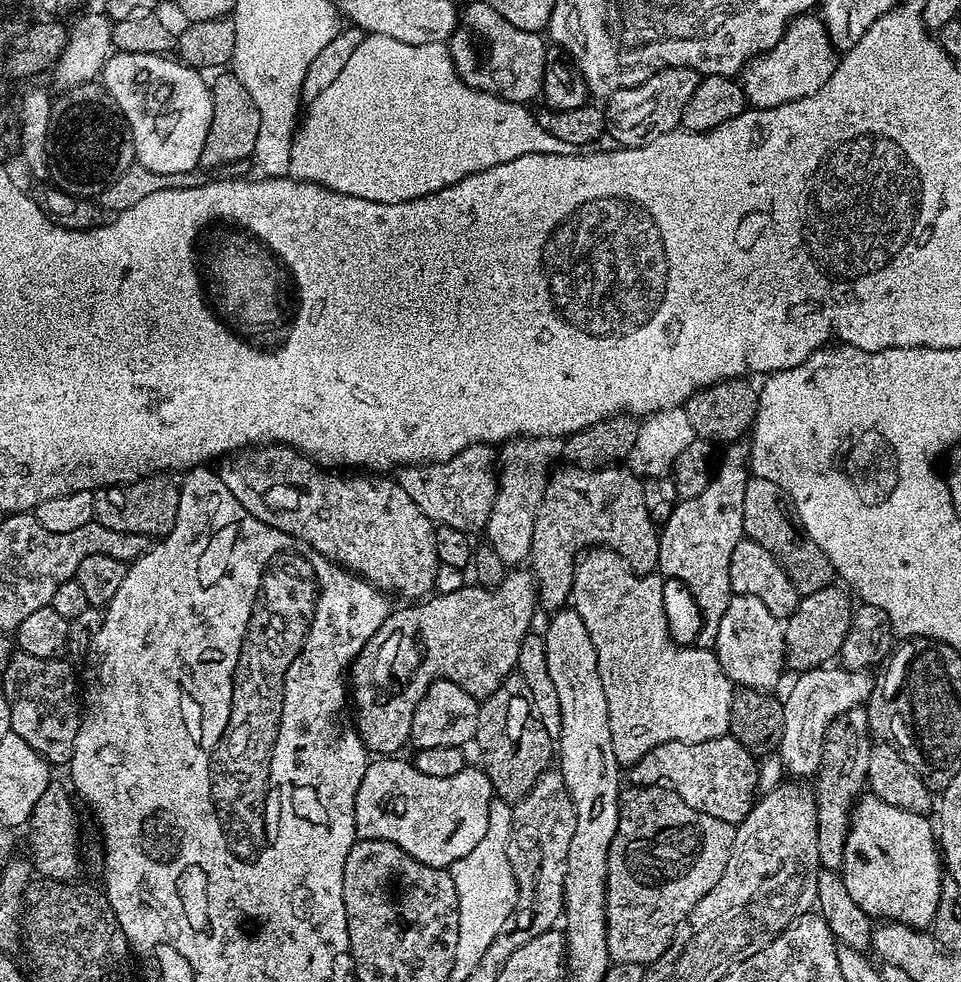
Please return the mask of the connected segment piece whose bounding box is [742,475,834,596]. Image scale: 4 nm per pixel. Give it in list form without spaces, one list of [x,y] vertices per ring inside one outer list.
[[[758,475],[749,478],[742,501],[742,526],[745,537],[758,542],[758,546],[762,546],[762,550],[766,550],[766,554],[770,554],[778,562],[778,566],[782,566],[786,578],[790,578],[801,596],[814,594],[833,583],[830,558],[813,540],[804,535],[794,515],[792,502],[782,486]]]

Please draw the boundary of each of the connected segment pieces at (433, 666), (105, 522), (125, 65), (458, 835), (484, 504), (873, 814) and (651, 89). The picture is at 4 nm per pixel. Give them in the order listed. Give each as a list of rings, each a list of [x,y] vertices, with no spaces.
[[[512,570],[496,588],[465,586],[450,594],[429,595],[423,602],[412,602],[404,607],[408,608],[397,612],[395,609],[385,618],[384,625],[350,665],[350,688],[356,691],[356,700],[360,703],[358,735],[372,754],[396,754],[404,743],[409,743],[414,710],[418,710],[422,694],[430,690],[435,680],[453,680],[466,694],[477,698],[494,694],[494,690],[504,685],[506,677],[516,672],[518,650],[522,650],[522,642],[530,634],[532,615],[538,612],[536,581],[531,571]]]
[[[168,474],[143,476],[129,484],[112,484],[109,488],[97,488],[94,493],[95,523],[110,530],[126,534],[138,534],[149,538],[163,538],[178,518],[180,484]]]
[[[113,51],[104,61],[102,86],[124,115],[136,151],[135,163],[158,174],[196,172],[212,117],[212,90],[197,69],[167,55]]]
[[[376,758],[369,763],[366,774],[362,778],[362,786],[358,786],[358,794],[356,795],[356,835],[362,840],[385,840],[396,844],[418,862],[429,864],[435,868],[447,869],[454,862],[458,862],[458,858],[466,858],[466,854],[470,854],[470,850],[474,850],[474,846],[478,846],[482,834],[486,834],[486,822],[490,822],[490,802],[494,798],[490,778],[479,767],[472,768],[472,766],[465,766],[460,773],[456,773],[452,777],[431,777],[430,774],[420,772],[407,759],[406,761],[396,759],[400,758]]]
[[[476,444],[462,450],[454,458],[443,464],[418,464],[403,469],[398,482],[414,498],[418,510],[431,518],[433,525],[454,526],[469,534],[487,529],[488,519],[494,510],[494,500],[498,487],[498,476],[494,471],[498,456],[491,447]]]
[[[871,794],[856,801],[848,839],[842,845],[842,875],[850,898],[866,915],[917,930],[927,929],[935,921],[942,887],[942,853],[930,821],[928,816],[898,810]]]
[[[663,68],[661,72],[652,73],[646,82],[638,86],[620,88],[607,97],[603,105],[607,135],[612,135],[621,148],[641,148],[662,134],[677,131],[680,128],[682,110],[701,79],[700,73],[693,68]]]

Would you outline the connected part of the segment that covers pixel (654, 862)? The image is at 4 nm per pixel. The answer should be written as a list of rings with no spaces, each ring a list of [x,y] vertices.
[[[628,786],[620,794],[620,817],[618,818],[618,830],[614,834],[614,842],[608,851],[608,959],[612,964],[643,964],[650,966],[660,957],[664,951],[672,947],[672,941],[676,939],[676,933],[687,921],[688,915],[718,886],[722,874],[729,871],[732,863],[732,847],[736,837],[736,828],[730,822],[722,822],[722,818],[710,818],[710,814],[702,814],[694,810],[694,806],[686,806],[676,792],[666,786],[654,788],[641,788],[639,786]]]

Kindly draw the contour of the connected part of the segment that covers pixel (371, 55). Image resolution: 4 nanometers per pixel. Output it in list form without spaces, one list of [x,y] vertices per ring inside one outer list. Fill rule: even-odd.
[[[365,35],[361,45],[347,59],[346,66],[339,71],[338,78],[326,87],[326,90],[322,90],[318,94],[316,100],[310,104],[307,110],[309,110],[308,117],[305,118],[304,116],[302,123],[295,130],[292,149],[290,150],[289,173],[295,179],[309,180],[312,184],[321,184],[324,188],[334,190],[338,194],[346,194],[354,198],[366,198],[370,202],[397,204],[398,202],[429,196],[446,186],[454,186],[454,182],[458,182],[470,174],[481,172],[490,166],[498,166],[502,162],[510,162],[514,158],[522,158],[526,154],[570,156],[574,152],[574,146],[570,142],[562,142],[559,138],[554,138],[554,134],[546,134],[546,130],[542,130],[539,119],[535,115],[531,116],[525,105],[515,104],[509,100],[498,98],[489,92],[479,92],[478,89],[471,88],[456,73],[452,56],[448,53],[444,44],[414,46],[406,42],[398,42],[398,38]]]

